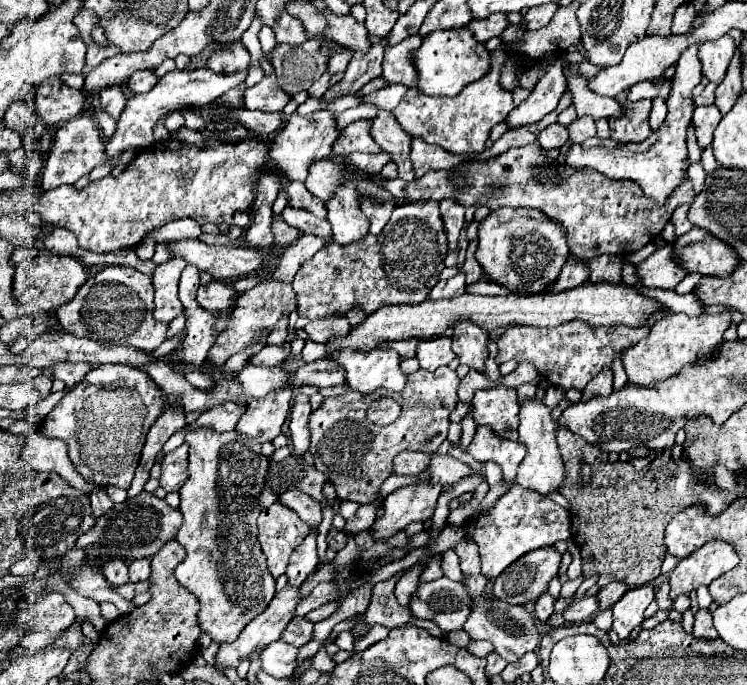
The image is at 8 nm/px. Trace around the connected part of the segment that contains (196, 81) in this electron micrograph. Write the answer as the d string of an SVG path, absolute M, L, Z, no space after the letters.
M196 69L196 71L172 71L168 75L164 75L158 85L148 91L148 93L138 93L138 95L130 95L128 97L128 103L126 103L126 109L122 111L118 123L116 123L116 133L106 141L106 151L104 155L108 157L106 163L98 165L96 169L90 171L90 181L96 181L96 179L102 179L106 175L110 175L110 165L114 161L120 161L120 155L126 147L146 147L152 143L152 129L154 125L164 119L168 113L172 111L182 111L182 109L188 109L188 107L204 107L208 103L214 103L220 95L224 95L228 89L232 87L238 87L244 83L248 71L244 73L234 73L232 77L226 77L226 75L218 75L218 73L212 73L210 69Z

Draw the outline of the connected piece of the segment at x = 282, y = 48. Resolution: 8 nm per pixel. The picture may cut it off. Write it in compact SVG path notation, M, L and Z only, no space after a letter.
M304 41L300 45L276 45L272 51L272 65L280 89L288 95L306 91L326 71L328 57L320 55L320 41Z

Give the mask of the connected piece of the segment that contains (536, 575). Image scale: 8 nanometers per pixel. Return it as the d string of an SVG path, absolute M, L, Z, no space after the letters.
M554 547L522 555L494 579L494 597L510 605L536 601L548 589L550 579L558 575L560 559L562 555Z

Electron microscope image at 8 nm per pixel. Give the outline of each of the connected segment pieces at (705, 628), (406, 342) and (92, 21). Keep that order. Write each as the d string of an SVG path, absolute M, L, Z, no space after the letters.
M700 609L696 613L696 623L694 623L694 635L698 639L716 639L718 631L712 625L712 615L708 609Z
M402 339L402 341L390 341L388 343L392 349L396 349L400 353L402 359L406 357L414 357L416 355L416 345L418 345L418 339Z
M82 9L82 11L78 13L78 17L76 17L76 25L78 25L78 31L80 31L80 35L82 35L82 39L84 39L86 43L92 41L90 31L92 31L92 27L94 27L96 23L98 23L98 17L96 17L92 11Z

